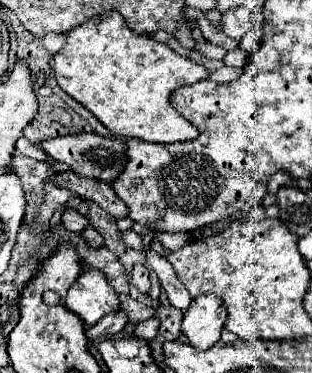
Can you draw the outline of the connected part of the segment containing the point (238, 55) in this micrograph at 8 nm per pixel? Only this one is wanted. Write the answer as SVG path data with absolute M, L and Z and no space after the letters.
M238 47L238 49L228 51L228 55L224 57L224 65L232 65L232 67L244 67L244 65L246 65L246 59L248 59L246 51L242 51L242 49Z

